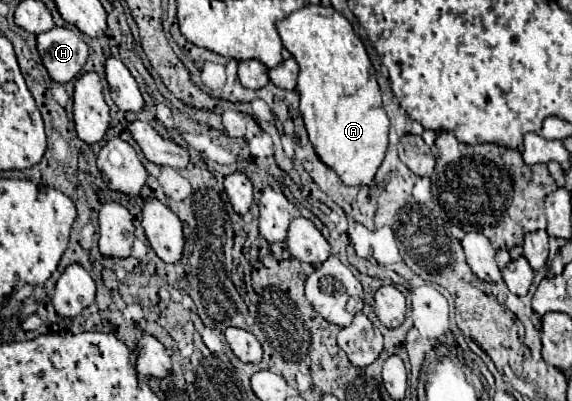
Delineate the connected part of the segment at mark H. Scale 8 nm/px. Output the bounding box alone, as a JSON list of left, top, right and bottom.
[37,28,87,82]

